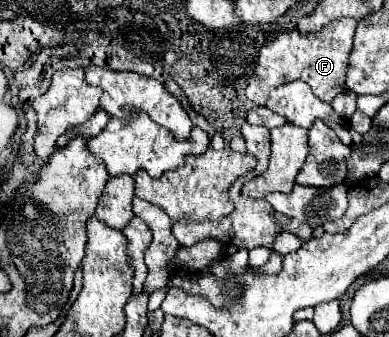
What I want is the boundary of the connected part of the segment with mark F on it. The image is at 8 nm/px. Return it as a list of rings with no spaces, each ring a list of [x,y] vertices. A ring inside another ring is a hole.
[[[346,17],[346,19],[334,21],[334,25],[328,25],[326,29],[322,29],[322,33],[316,33],[310,37],[300,37],[296,29],[290,33],[278,33],[278,37],[272,43],[266,43],[260,49],[258,67],[252,75],[250,85],[246,87],[246,97],[256,105],[266,105],[270,91],[300,79],[312,87],[318,99],[322,99],[324,103],[330,103],[338,93],[346,91],[346,69],[352,53],[356,25],[358,23],[354,19]]]

